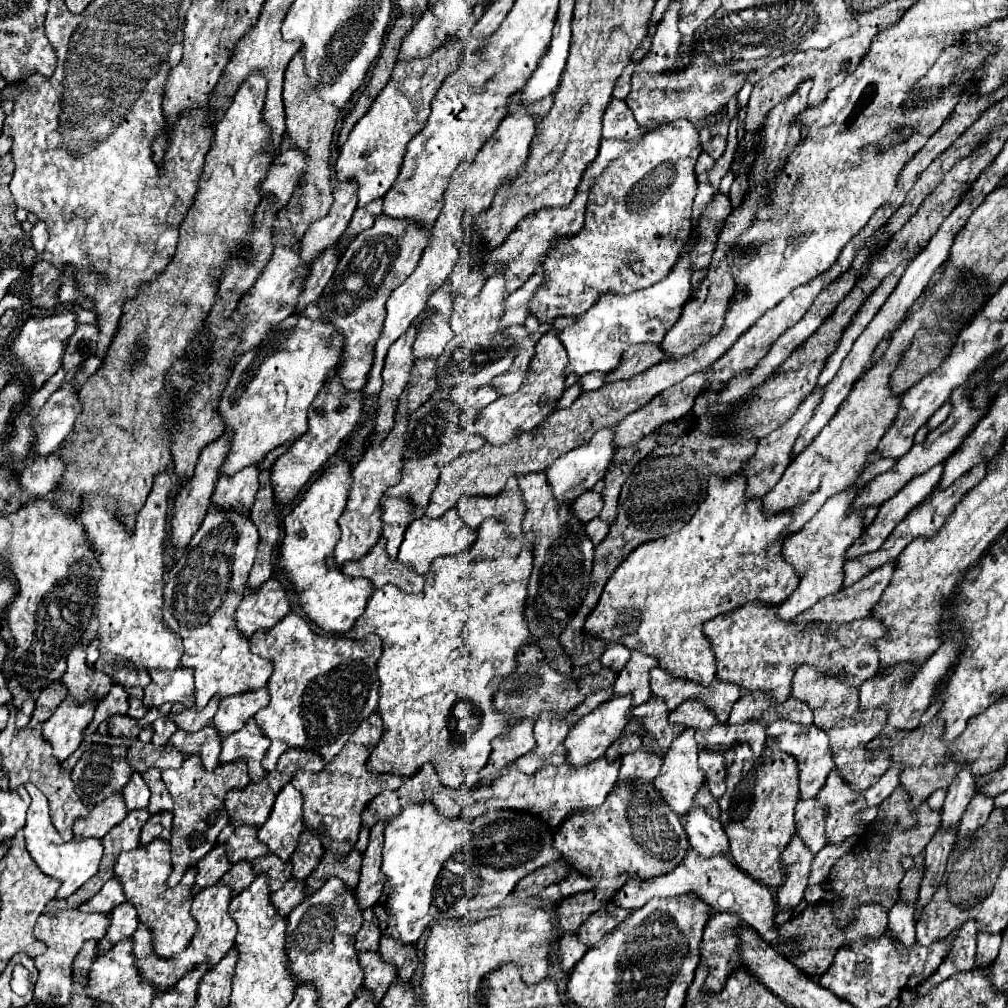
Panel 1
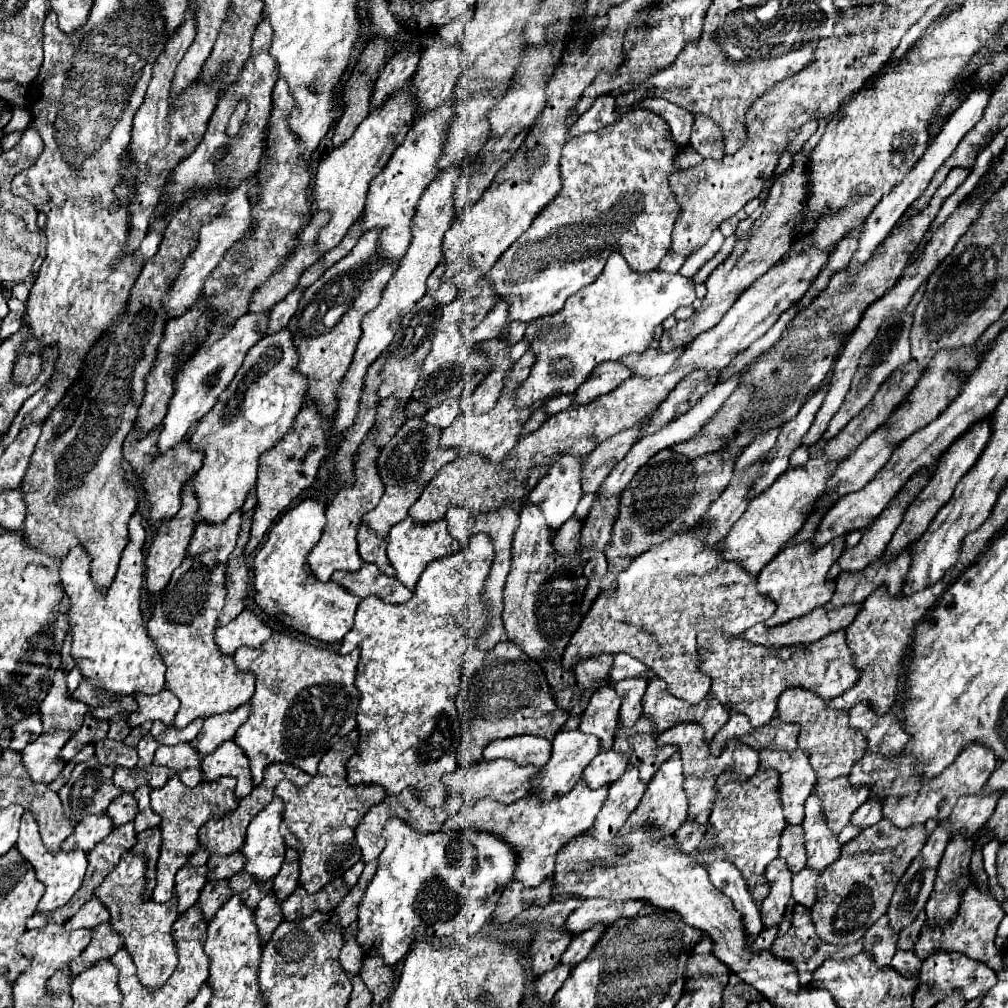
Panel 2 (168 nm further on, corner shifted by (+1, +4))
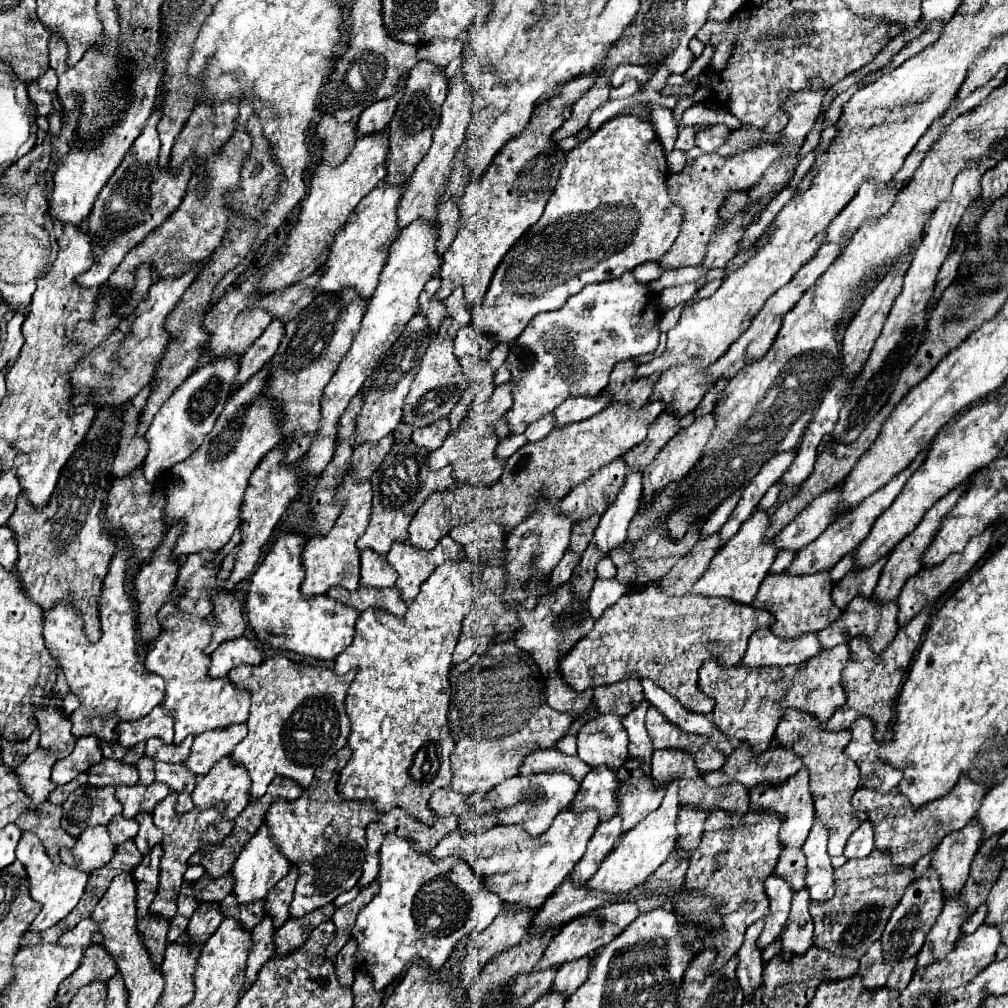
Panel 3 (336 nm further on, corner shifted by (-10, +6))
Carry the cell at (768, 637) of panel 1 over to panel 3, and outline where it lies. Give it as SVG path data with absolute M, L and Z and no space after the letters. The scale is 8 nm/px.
M839 645L831 651L821 651L815 659L799 663L799 667L759 667L747 671L747 667L719 667L713 659L699 669L699 689L715 701L713 723L731 741L747 743L753 755L761 755L769 749L775 727L779 723L781 709L799 709L821 723L827 723L835 709L843 707L845 695L841 685L841 671L849 659L849 647Z

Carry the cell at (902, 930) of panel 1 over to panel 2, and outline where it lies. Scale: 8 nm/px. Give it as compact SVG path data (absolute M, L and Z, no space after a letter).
M896 949L896 955L892 959L892 967L894 969L900 969L900 973L904 973L904 975L918 975L920 973L920 965L922 965L922 961L914 955L914 951Z

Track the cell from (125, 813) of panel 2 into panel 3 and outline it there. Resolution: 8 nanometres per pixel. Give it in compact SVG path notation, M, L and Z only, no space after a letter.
M117 815L117 817L107 825L107 831L109 831L111 843L113 843L115 847L119 847L123 841L133 839L137 827L139 827L139 825L137 825L135 819L123 819L121 815Z

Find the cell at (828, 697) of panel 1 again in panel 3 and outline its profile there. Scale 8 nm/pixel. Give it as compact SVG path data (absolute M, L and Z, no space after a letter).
M793 709L785 711L775 731L775 745L785 747L795 755L799 755L803 759L805 769L809 771L809 789L815 805L815 815L829 831L827 853L831 857L843 853L847 839L863 823L863 819L855 819L859 813L851 811L851 795L859 787L859 767L843 755L847 739L851 739L849 729L839 733L825 733L823 725L817 719L811 719L811 715L803 715L803 711Z

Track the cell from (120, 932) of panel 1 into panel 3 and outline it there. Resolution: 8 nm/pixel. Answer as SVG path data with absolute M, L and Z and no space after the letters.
M103 945L87 947L81 965L59 985L55 1007L65 1007L81 987L93 981L107 983L113 975L115 975L115 965L111 963L111 957L107 957L107 951L103 951Z

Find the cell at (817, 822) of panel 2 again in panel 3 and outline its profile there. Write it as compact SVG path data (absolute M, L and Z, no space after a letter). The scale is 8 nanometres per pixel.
M815 821L807 843L803 845L803 853L807 857L807 877L805 889L811 895L811 901L829 901L833 887L833 867L831 857L827 855L827 829L821 821Z

